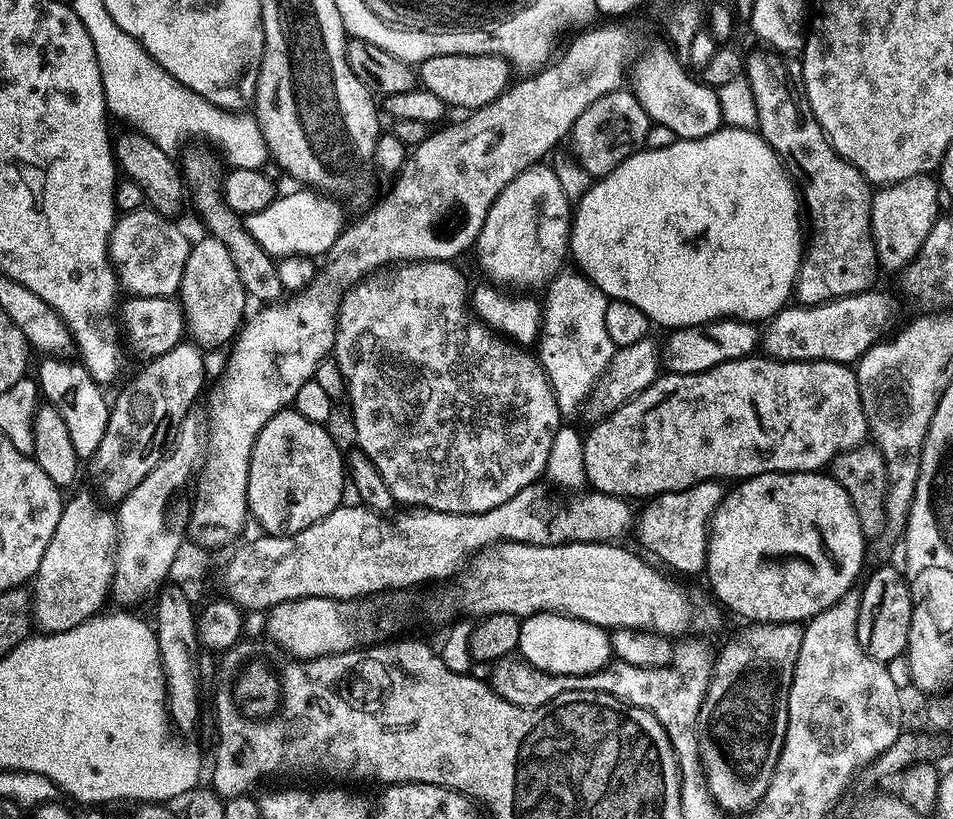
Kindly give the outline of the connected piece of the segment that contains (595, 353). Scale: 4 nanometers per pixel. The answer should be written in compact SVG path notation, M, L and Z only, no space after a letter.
M568 271L557 272L547 285L548 297L542 300L542 331L538 337L538 359L564 414L576 407L577 411L585 403L617 352L616 345L610 342L610 334L606 334L608 297L583 272Z

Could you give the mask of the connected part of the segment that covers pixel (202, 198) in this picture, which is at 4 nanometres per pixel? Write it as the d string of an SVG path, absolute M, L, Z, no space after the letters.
M192 148L185 154L184 164L182 160L182 179L190 193L191 207L192 204L196 207L196 212L200 215L205 230L208 231L205 233L211 239L222 242L222 246L226 246L226 250L230 252L234 270L238 270L238 278L249 297L253 301L264 300L260 302L279 301L284 287L282 282L278 282L276 260L249 234L245 217L228 205L227 198L224 197L226 168L222 160L221 164L214 153L207 152L204 148Z

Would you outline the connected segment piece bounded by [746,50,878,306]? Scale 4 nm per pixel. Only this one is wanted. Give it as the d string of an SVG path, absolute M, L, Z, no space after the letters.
M763 51L746 56L746 79L758 106L758 131L778 153L789 176L798 182L807 219L812 219L812 232L810 228L810 239L796 276L795 299L800 299L797 301L801 305L811 306L867 292L875 285L872 283L878 273L876 243L872 240L873 185L832 149L804 93L803 63L792 54Z

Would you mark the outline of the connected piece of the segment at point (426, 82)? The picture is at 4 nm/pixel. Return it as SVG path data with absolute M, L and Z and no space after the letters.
M442 54L442 58L426 58L418 65L418 84L425 92L442 98L449 108L475 110L494 102L509 87L507 63L494 56L467 56L466 54Z

